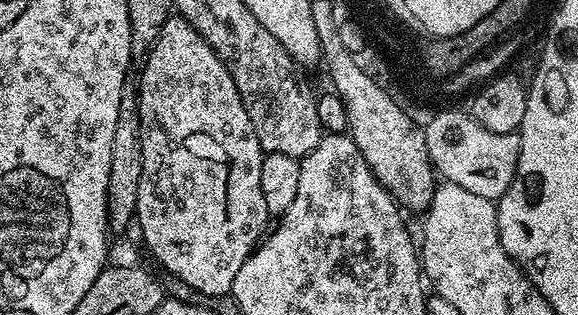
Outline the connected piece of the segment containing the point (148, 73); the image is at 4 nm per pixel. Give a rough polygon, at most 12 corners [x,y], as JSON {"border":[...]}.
{"border":[[171,17],[137,87],[144,250],[230,294],[271,219],[215,49]]}

